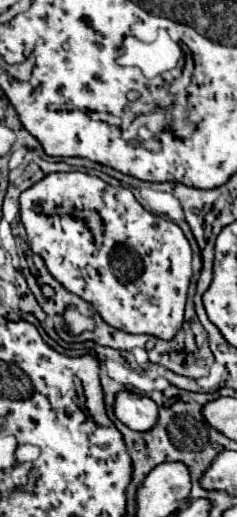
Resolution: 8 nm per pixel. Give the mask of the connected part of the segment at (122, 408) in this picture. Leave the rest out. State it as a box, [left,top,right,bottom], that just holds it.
[113,391,157,431]

